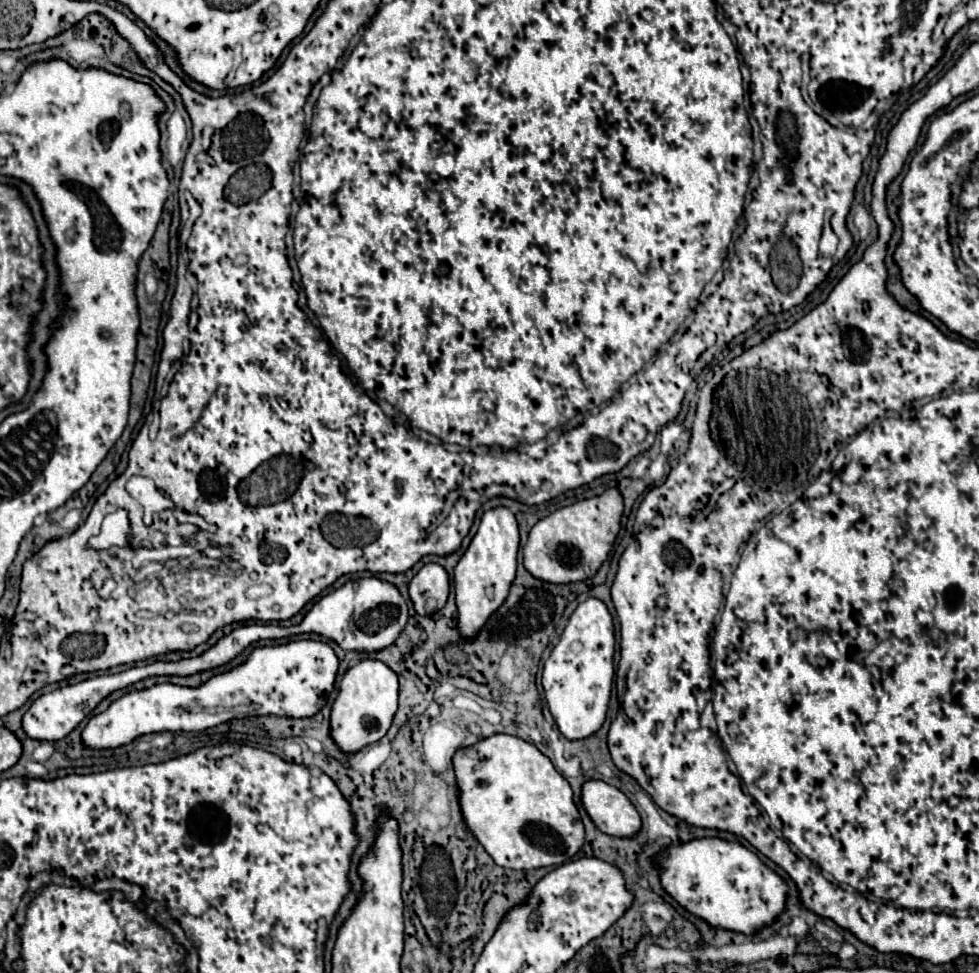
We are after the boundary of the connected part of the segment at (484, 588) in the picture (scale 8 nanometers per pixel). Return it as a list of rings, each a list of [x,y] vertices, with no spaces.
[[[495,508],[483,514],[477,534],[473,536],[467,552],[455,566],[455,600],[457,600],[457,630],[463,640],[471,642],[477,638],[487,618],[505,602],[509,586],[515,578],[519,552],[519,528],[509,508]]]

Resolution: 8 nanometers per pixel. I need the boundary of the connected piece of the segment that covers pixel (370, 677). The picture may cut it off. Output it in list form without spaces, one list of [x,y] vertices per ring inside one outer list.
[[[361,660],[345,672],[331,710],[331,738],[341,752],[355,754],[387,734],[397,710],[397,692],[397,674],[379,660]]]

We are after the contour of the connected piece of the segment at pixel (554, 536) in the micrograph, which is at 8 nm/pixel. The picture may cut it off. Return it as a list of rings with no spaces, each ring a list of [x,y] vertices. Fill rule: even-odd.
[[[615,488],[605,490],[601,496],[555,510],[531,528],[529,542],[523,548],[525,570],[531,576],[551,584],[567,584],[593,578],[611,552],[611,546],[619,534],[621,514],[623,498]]]

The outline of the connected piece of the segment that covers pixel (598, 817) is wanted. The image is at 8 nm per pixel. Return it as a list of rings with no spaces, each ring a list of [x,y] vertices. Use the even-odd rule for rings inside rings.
[[[603,780],[583,782],[581,802],[593,824],[609,836],[627,838],[641,828],[639,812],[629,798]]]

